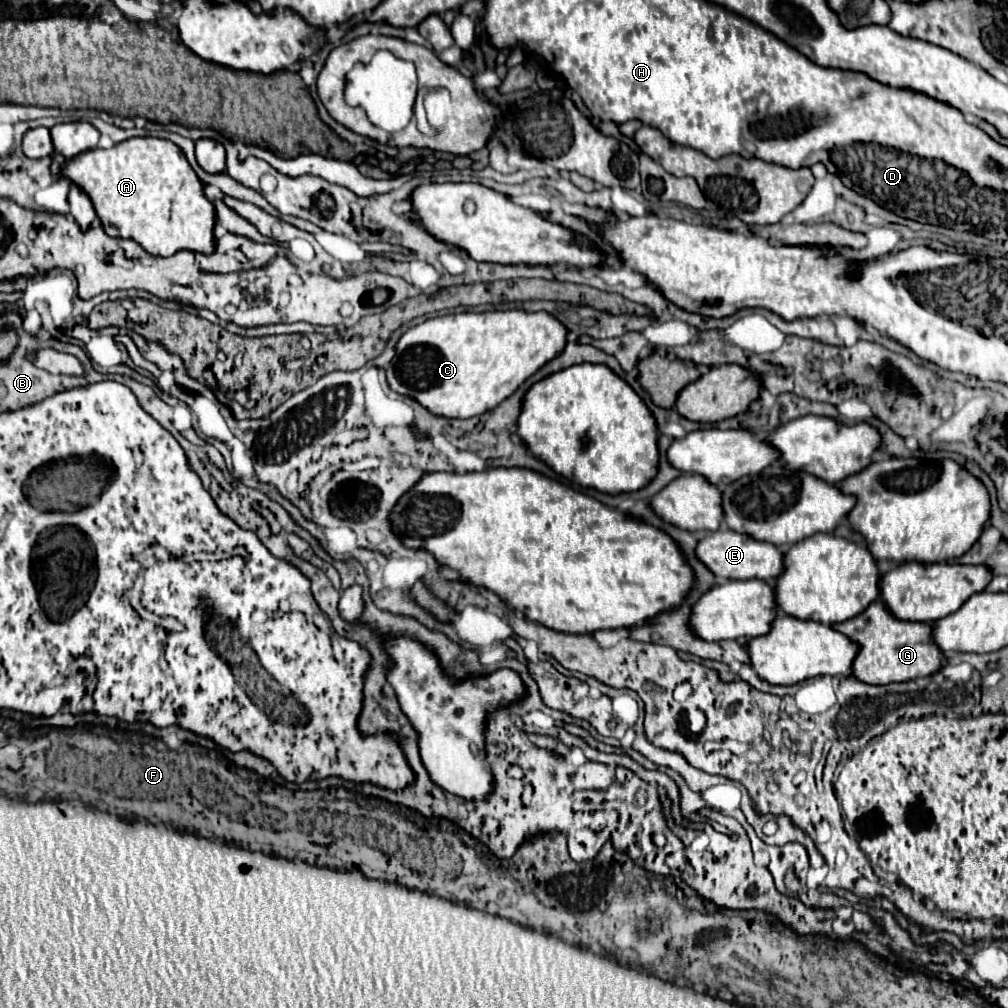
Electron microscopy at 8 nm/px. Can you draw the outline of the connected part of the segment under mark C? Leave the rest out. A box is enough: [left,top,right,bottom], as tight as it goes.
[392,309,566,419]

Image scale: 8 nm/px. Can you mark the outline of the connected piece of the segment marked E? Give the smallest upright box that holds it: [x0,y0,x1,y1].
[696,527,782,581]

